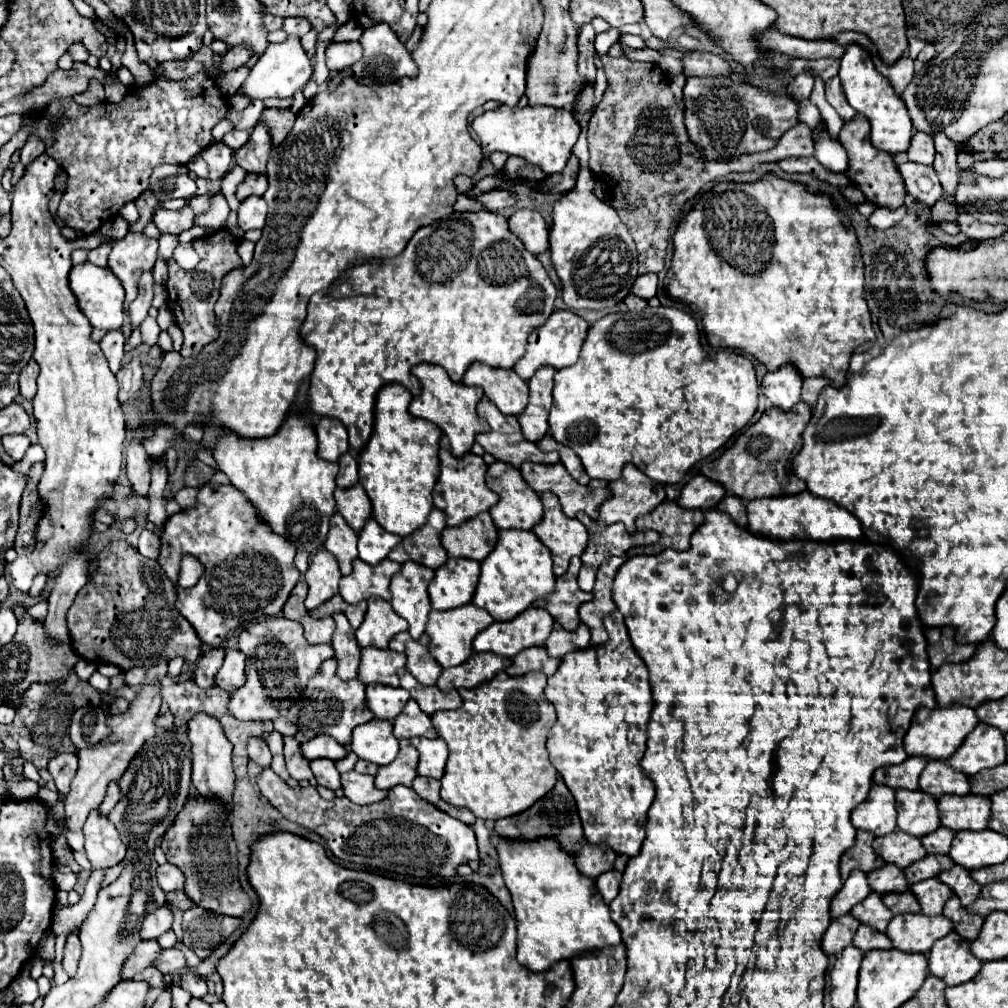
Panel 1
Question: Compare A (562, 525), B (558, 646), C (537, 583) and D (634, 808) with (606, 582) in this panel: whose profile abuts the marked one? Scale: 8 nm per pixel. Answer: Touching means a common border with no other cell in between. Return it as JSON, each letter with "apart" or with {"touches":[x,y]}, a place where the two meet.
{"A":"apart","B":{"touches":[589,631]},"C":"apart","D":{"touches":[605,630]}}

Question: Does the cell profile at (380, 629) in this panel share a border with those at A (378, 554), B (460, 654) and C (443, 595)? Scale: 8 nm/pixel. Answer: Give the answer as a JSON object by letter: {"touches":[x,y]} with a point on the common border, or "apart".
{"A":"apart","B":"apart","C":"apart"}

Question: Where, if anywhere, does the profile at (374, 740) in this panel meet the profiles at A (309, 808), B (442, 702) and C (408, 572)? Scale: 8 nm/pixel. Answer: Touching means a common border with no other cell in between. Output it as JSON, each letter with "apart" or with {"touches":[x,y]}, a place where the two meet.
{"A":"apart","B":"apart","C":"apart"}

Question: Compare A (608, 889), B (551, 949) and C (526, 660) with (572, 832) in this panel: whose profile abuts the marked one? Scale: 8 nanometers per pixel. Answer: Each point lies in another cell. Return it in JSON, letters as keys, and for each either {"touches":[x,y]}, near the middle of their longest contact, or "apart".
{"A":"apart","B":{"touches":[537,840]},"C":"apart"}

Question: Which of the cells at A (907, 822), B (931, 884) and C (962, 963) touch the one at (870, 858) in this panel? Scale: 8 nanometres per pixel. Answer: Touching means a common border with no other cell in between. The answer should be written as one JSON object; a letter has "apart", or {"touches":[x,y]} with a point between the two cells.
{"A":"apart","B":"apart","C":"apart"}

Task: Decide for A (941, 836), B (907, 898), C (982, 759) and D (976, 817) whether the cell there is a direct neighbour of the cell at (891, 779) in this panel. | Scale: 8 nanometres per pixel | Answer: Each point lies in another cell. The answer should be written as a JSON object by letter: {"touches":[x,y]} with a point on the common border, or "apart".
{"A":"apart","B":"apart","C":"apart","D":"apart"}

